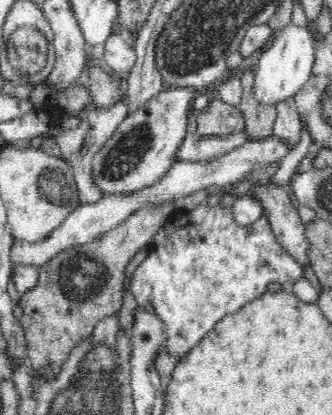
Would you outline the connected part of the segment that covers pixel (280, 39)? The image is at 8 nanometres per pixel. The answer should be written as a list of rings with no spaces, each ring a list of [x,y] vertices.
[[[289,24],[279,31],[276,37],[271,39],[269,45],[261,52],[254,72],[254,97],[259,103],[271,105],[275,109],[285,101],[295,97],[303,85],[309,81],[314,65],[314,42],[307,26]]]

